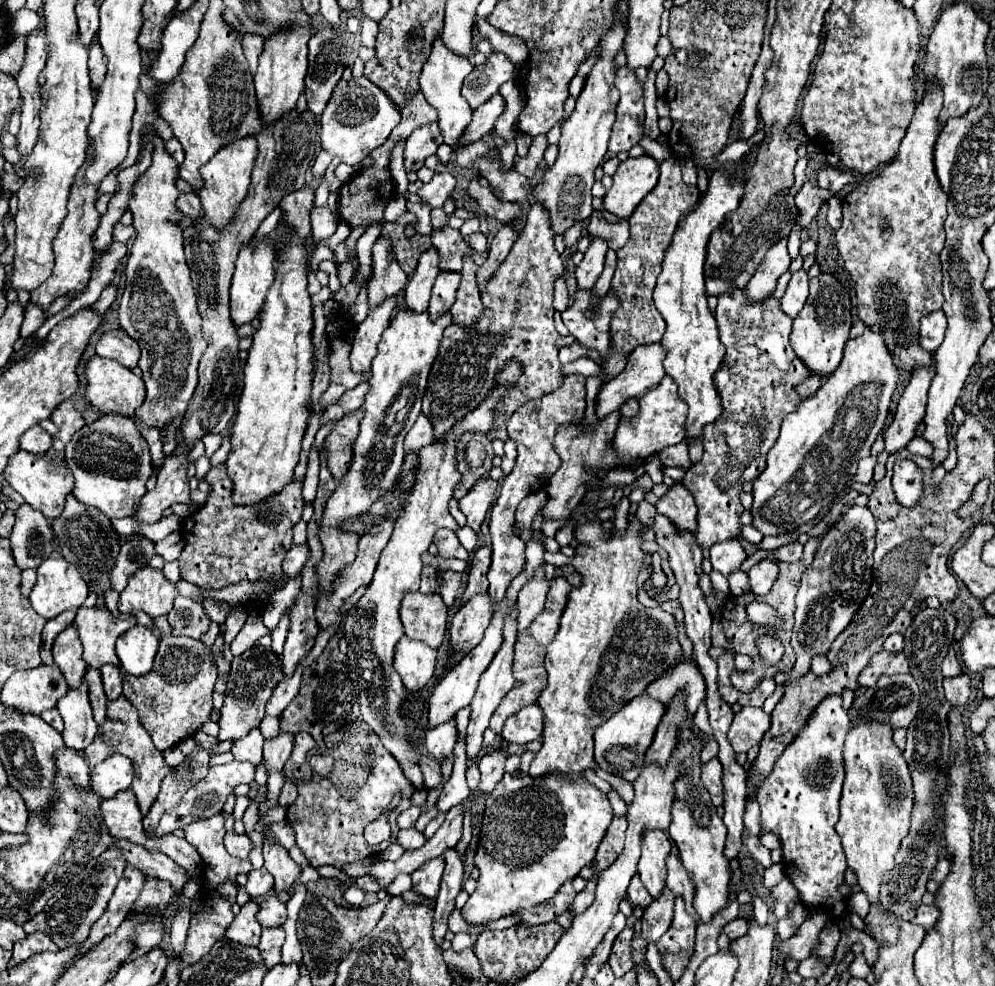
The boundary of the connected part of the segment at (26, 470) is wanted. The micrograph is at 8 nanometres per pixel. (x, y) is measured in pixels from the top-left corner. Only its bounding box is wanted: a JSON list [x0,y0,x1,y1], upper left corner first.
[3,449,73,519]

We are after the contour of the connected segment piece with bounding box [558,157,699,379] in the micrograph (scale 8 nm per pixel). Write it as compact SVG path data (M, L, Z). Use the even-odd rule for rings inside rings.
M669 157L667 161L663 161L659 165L659 171L661 171L661 175L659 175L657 185L653 187L653 191L649 191L649 195L641 201L641 205L629 217L629 225L631 225L629 241L617 251L617 267L615 267L615 275L611 281L611 289L615 289L621 307L614 312L610 324L610 331L614 331L613 337L611 337L611 353L603 359L603 357L599 357L598 351L575 342L573 345L559 350L558 357L562 364L570 363L580 357L589 357L601 367L605 377L615 379L617 373L621 373L621 369L627 365L627 355L637 345L661 341L661 337L665 333L665 321L653 305L653 289L655 289L657 277L661 273L665 249L671 243L671 237L679 223L679 217L699 201L699 191L697 191L697 187L683 183L681 167L675 157Z

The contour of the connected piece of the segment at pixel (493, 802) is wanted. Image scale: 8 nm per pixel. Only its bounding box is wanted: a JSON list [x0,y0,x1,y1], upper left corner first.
[461,773,613,925]

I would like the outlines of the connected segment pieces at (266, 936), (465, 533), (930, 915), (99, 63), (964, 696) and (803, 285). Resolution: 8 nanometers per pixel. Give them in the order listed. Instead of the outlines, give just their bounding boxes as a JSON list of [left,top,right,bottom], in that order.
[[257,927,285,969],[455,527,477,553],[911,904,939,929],[89,35,105,85],[943,673,971,707],[781,269,809,319]]

